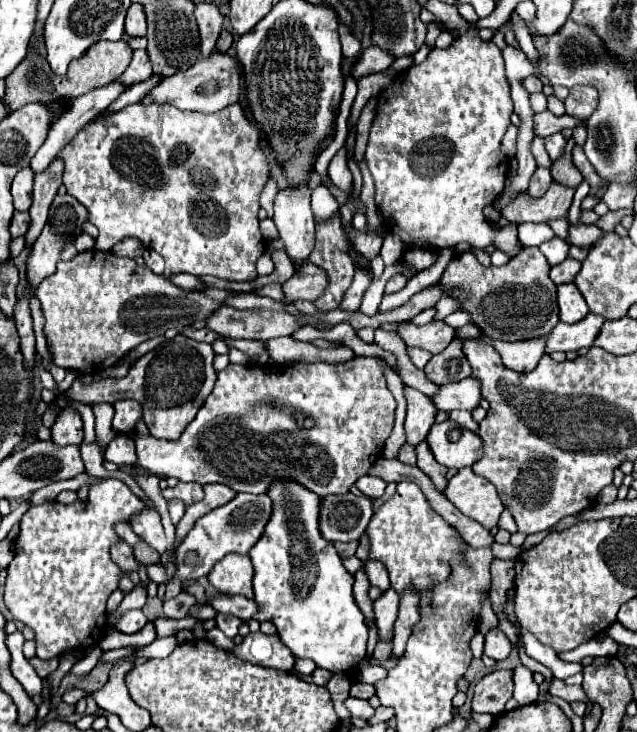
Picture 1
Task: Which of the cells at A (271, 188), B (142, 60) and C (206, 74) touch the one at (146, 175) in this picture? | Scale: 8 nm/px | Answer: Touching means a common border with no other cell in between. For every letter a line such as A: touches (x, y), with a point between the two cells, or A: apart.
A: touches (260, 193)
B: touches (141, 81)
C: touches (176, 105)

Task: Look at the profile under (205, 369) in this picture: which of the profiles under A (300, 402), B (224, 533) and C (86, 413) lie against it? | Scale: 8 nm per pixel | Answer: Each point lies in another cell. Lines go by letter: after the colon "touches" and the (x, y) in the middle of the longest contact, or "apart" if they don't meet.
A: touches (193, 420)
B: apart
C: touches (79, 403)

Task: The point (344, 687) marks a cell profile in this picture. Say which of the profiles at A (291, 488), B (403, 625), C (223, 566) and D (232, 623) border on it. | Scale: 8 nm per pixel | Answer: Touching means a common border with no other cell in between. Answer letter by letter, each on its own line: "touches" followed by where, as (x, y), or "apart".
A: touches (340, 673)
B: apart
C: apart
D: apart

